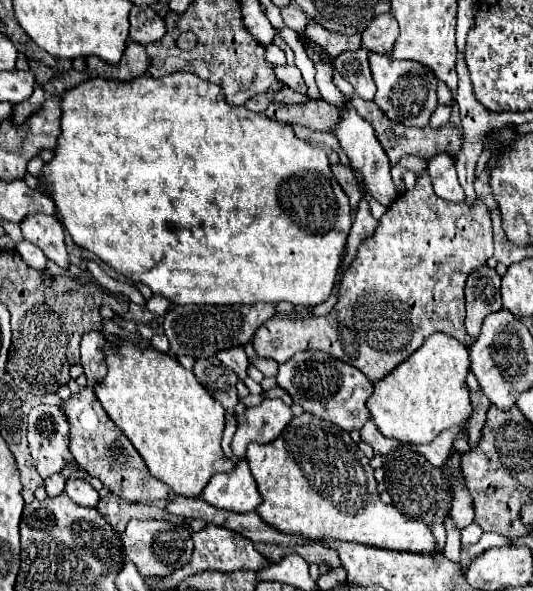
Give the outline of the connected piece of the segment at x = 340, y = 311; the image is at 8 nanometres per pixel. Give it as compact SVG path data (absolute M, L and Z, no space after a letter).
M424 172L418 178L414 190L400 194L388 208L388 212L378 222L372 238L360 244L358 254L350 268L344 272L340 296L336 306L326 316L310 316L304 320L270 318L254 334L256 354L262 358L272 358L278 364L288 362L296 352L320 350L326 352L354 368L358 368L370 382L386 378L396 366L400 366L410 354L414 354L428 336L444 332L458 338L468 346L474 342L464 328L464 282L472 270L484 266L492 256L492 224L490 212L482 200L474 204L466 202L446 202L438 198L432 190L430 176Z

